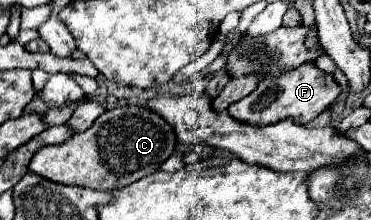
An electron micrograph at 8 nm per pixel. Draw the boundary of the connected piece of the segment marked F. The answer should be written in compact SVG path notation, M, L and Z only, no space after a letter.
M302 63L298 69L290 69L276 77L266 77L258 83L258 87L244 99L236 101L228 107L228 113L244 123L252 125L270 125L274 121L282 121L286 117L294 117L298 125L306 125L310 119L320 115L334 99L340 95L342 87L336 79L324 71L320 71L314 63Z

